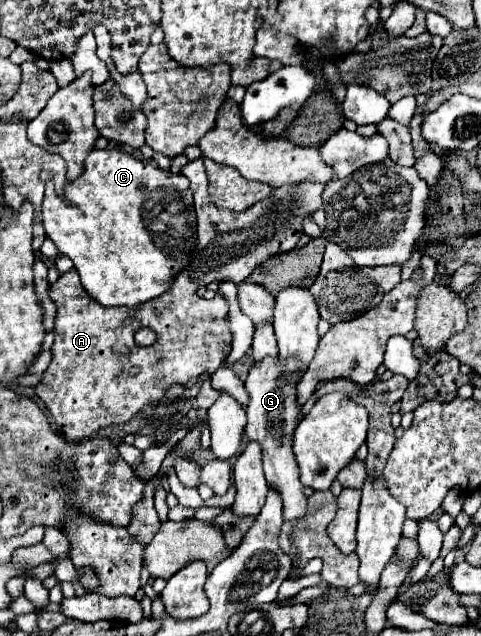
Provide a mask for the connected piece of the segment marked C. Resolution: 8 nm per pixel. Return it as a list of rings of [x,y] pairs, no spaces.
[[[92,150],[88,154],[88,158],[86,158],[86,170],[84,170],[84,174],[78,180],[66,184],[64,198],[60,198],[56,194],[54,182],[52,182],[52,174],[50,176],[42,174],[42,178],[46,182],[46,194],[44,194],[44,202],[42,202],[42,220],[44,220],[46,234],[58,246],[58,250],[74,262],[74,268],[80,274],[80,282],[82,282],[84,290],[94,300],[98,300],[102,306],[126,306],[126,308],[136,310],[140,304],[144,304],[148,300],[154,300],[154,298],[162,296],[164,292],[168,292],[170,284],[176,278],[176,274],[180,274],[180,270],[186,270],[190,266],[190,260],[192,260],[190,254],[194,252],[196,238],[198,238],[198,234],[196,234],[196,210],[194,210],[194,202],[192,202],[190,182],[182,174],[170,174],[166,170],[160,170],[152,162],[142,162],[142,160],[138,160],[132,154],[122,152],[122,150]]]

